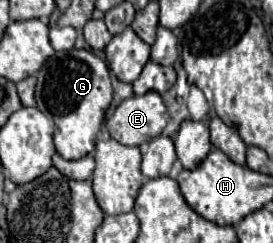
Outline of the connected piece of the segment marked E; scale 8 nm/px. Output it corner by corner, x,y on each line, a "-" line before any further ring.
149,91
121,101
115,113
107,119
107,129
121,145
139,147
153,137
159,137
167,121
169,115
161,95

